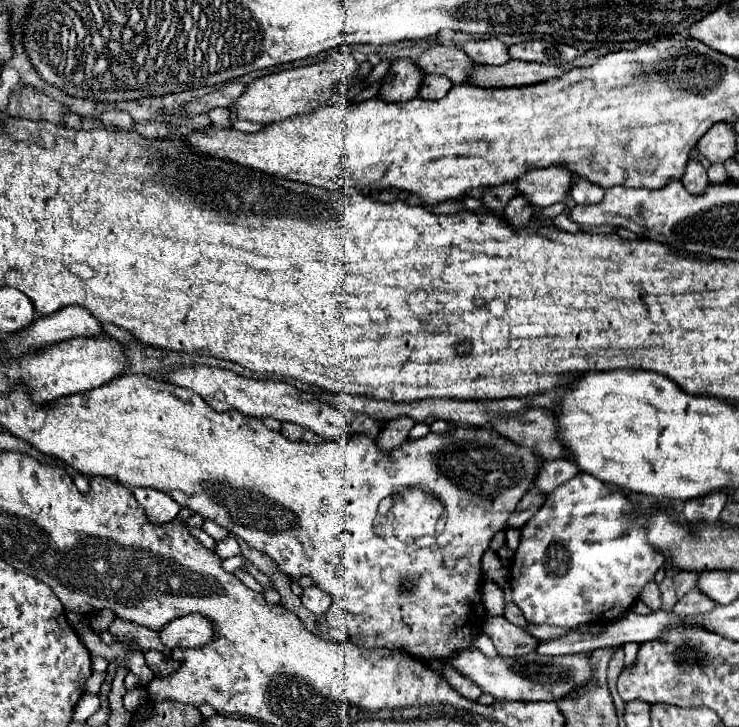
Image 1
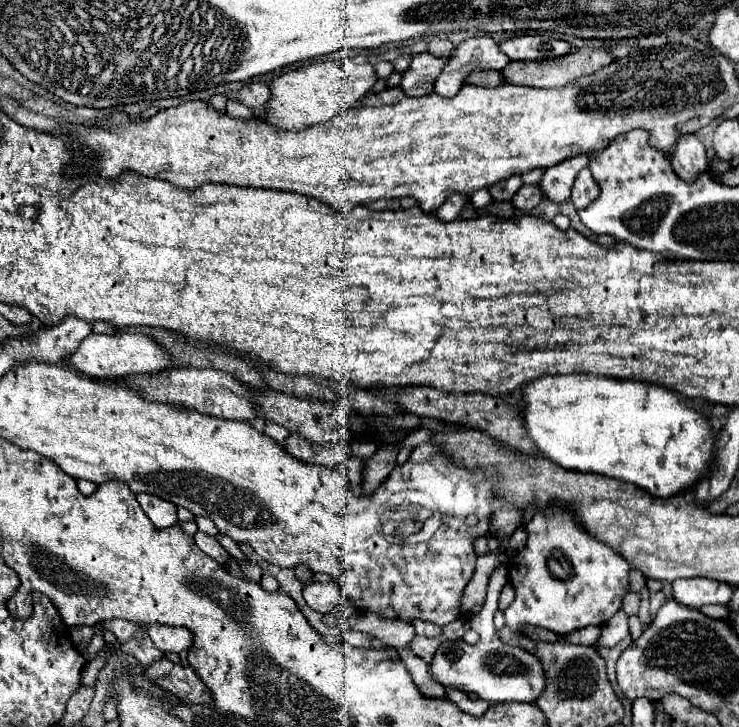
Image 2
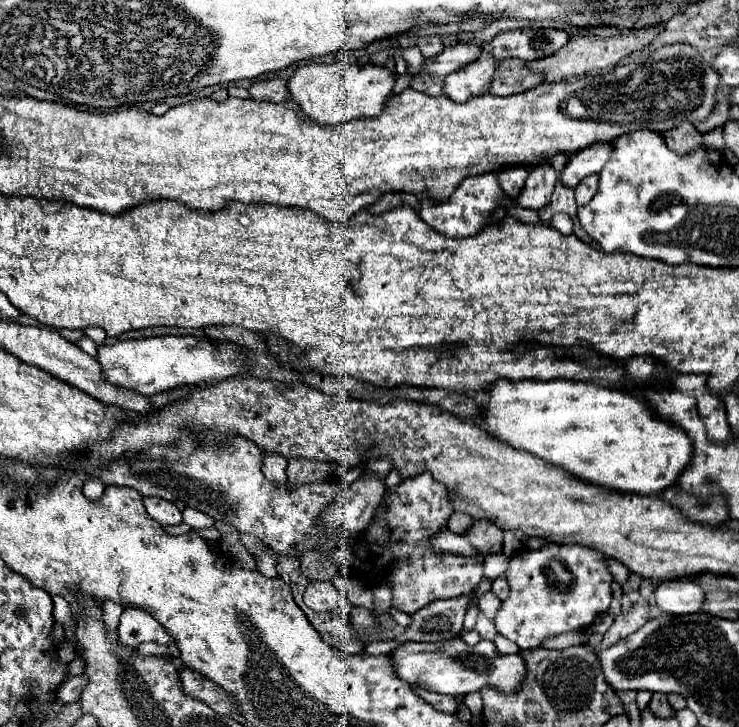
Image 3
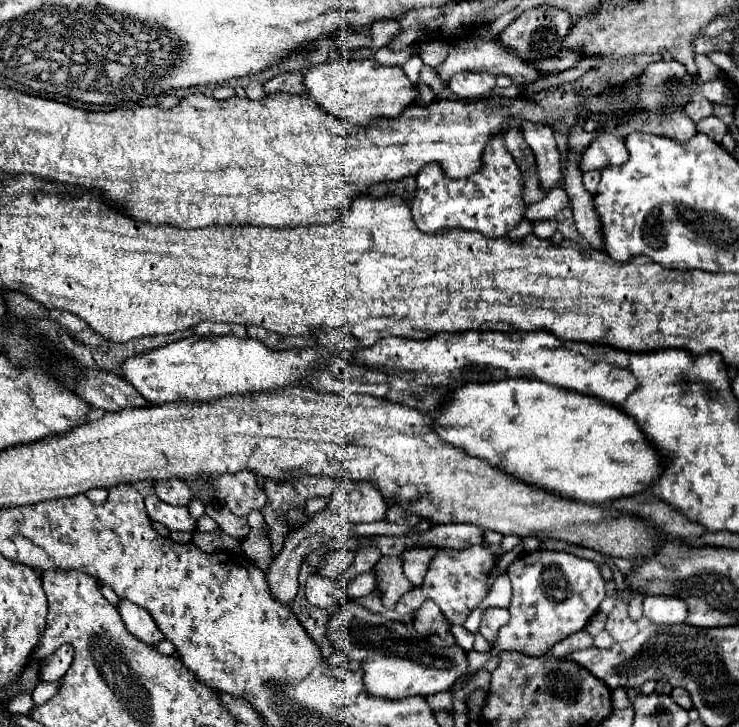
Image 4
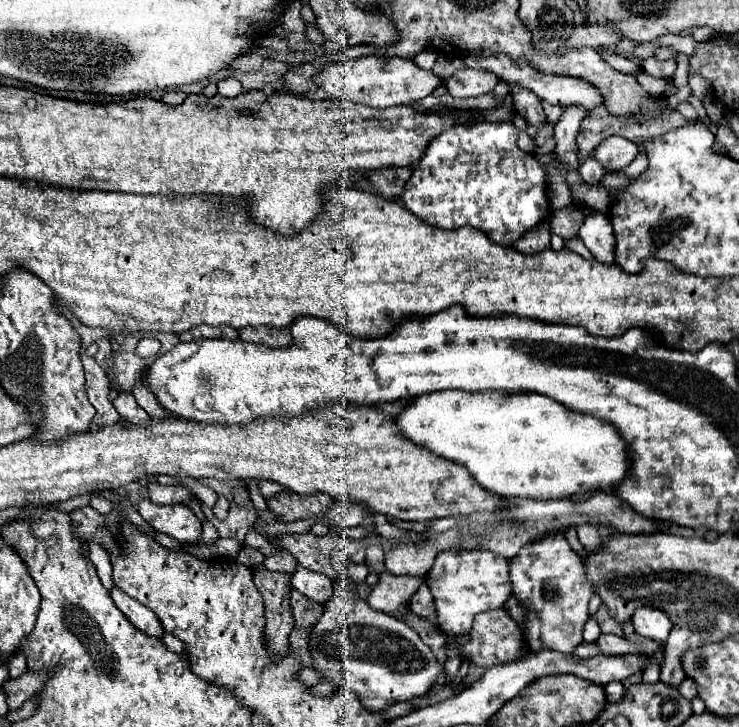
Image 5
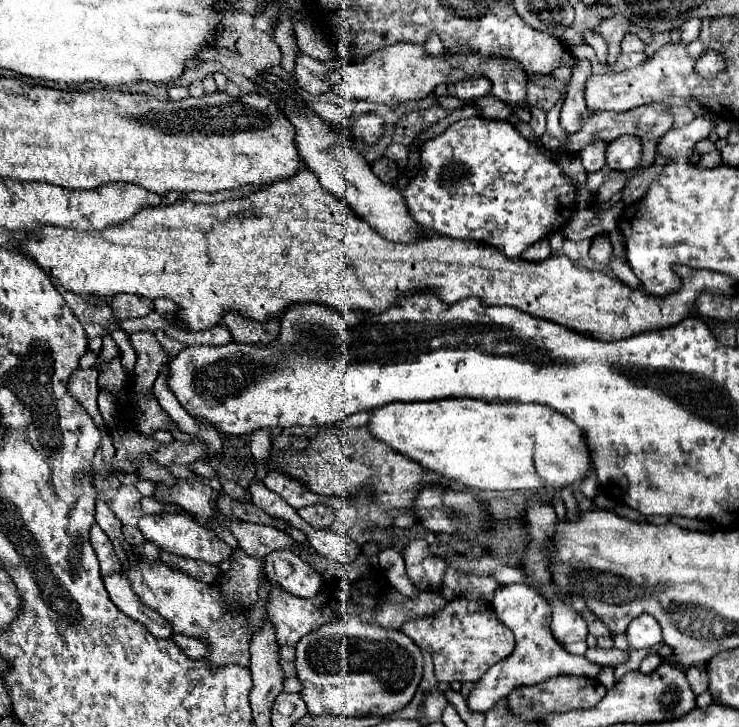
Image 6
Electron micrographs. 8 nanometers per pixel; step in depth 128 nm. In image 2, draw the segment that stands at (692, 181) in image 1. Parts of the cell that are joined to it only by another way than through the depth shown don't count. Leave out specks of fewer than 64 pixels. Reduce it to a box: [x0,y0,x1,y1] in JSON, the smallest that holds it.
[670,134,708,182]

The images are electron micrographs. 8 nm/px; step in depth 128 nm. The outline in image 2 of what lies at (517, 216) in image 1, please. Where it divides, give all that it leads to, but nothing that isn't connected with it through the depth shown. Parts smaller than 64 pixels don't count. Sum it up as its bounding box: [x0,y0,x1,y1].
[512,184,544,210]

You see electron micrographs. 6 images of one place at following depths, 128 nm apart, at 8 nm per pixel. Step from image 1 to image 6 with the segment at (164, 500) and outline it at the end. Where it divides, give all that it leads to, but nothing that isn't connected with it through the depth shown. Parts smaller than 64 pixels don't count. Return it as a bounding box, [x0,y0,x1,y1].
[138,514,232,564]

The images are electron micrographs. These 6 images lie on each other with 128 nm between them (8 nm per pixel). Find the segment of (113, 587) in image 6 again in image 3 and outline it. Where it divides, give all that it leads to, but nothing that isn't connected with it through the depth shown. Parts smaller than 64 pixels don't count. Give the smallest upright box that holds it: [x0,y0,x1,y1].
[118,608,172,648]

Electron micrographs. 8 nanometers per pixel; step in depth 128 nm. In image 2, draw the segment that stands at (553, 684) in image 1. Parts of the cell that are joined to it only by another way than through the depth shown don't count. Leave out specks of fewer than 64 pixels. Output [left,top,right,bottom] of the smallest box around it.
[428,566,544,702]

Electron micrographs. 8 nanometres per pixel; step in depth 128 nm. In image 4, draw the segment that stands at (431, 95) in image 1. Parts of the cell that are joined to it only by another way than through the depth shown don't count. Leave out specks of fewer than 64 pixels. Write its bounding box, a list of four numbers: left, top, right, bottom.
[448,72,496,98]

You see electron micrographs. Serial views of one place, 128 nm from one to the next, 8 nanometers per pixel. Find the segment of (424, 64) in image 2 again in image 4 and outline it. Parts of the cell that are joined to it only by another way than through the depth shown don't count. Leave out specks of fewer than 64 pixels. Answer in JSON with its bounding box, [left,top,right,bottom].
[438,38,548,86]

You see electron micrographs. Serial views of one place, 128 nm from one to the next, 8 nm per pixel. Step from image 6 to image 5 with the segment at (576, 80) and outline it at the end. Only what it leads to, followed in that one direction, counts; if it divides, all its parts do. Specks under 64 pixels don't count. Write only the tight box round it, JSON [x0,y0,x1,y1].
[554,104,588,168]

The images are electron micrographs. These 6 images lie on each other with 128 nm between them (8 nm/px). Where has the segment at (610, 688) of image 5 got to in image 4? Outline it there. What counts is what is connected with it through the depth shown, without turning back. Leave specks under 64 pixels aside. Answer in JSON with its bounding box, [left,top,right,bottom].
[612,687,630,709]

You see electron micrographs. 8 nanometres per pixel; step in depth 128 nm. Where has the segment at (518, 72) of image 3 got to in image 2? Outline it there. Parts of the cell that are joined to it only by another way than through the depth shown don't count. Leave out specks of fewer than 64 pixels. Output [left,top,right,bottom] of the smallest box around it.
[468,70,506,86]

